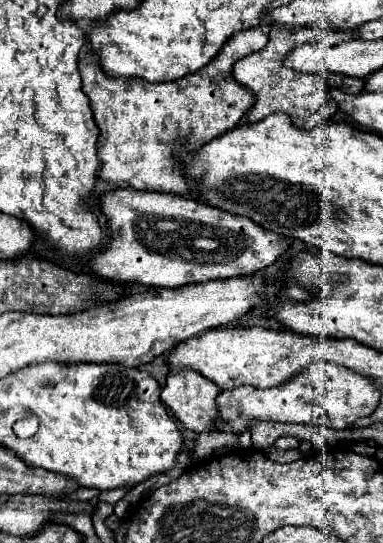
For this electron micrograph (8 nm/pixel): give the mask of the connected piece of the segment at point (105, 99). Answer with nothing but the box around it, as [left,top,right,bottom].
[79,28,267,196]

